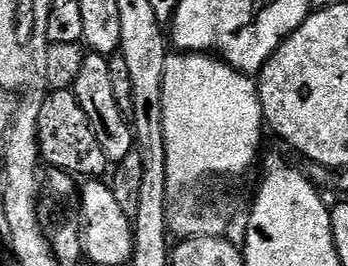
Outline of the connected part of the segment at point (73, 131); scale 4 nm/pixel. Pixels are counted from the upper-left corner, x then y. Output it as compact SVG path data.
M72 90L53 91L46 94L39 113L39 137L41 155L46 164L49 163L61 173L74 177L101 177L111 164L107 153L103 153L99 145L99 137L95 137L95 129L91 129L91 121L87 121L87 113L83 113L83 105L79 105Z

